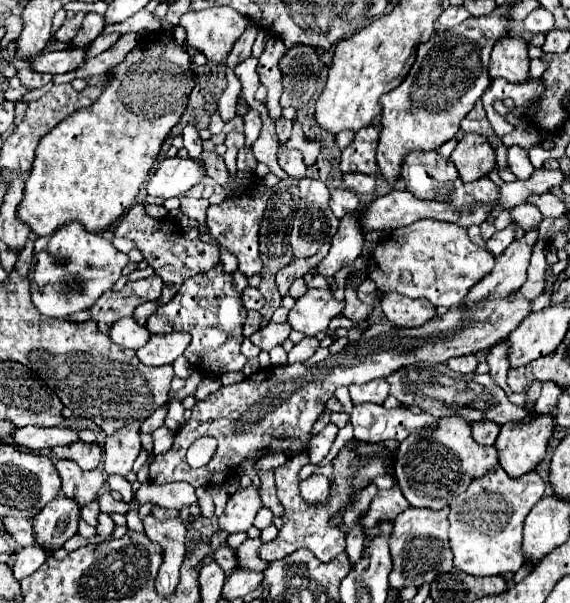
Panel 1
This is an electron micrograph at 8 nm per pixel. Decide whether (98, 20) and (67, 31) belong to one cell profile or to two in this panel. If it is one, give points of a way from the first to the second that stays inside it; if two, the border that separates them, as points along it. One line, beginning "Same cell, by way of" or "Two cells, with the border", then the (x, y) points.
Two cells, with the border (66, 46), (80, 30), (87, 13)

